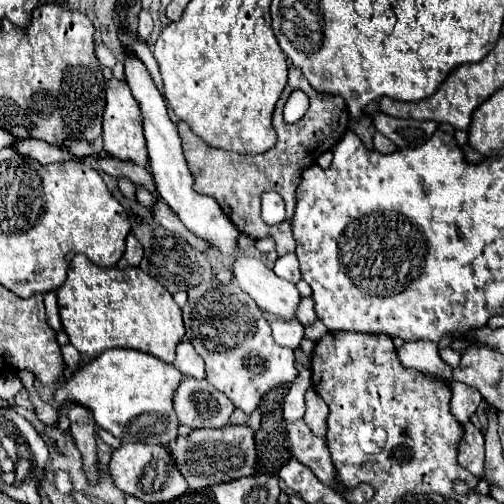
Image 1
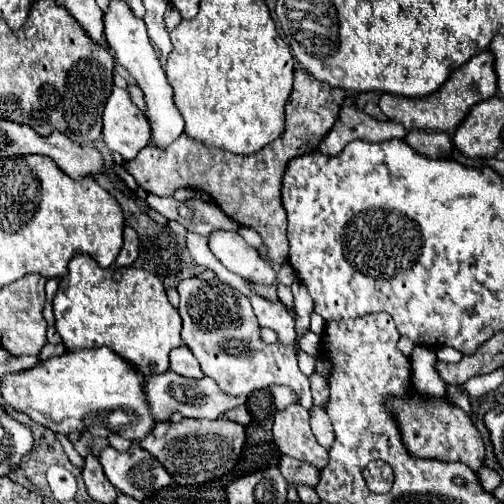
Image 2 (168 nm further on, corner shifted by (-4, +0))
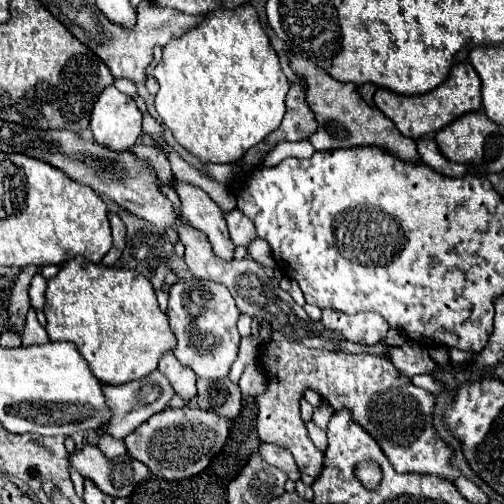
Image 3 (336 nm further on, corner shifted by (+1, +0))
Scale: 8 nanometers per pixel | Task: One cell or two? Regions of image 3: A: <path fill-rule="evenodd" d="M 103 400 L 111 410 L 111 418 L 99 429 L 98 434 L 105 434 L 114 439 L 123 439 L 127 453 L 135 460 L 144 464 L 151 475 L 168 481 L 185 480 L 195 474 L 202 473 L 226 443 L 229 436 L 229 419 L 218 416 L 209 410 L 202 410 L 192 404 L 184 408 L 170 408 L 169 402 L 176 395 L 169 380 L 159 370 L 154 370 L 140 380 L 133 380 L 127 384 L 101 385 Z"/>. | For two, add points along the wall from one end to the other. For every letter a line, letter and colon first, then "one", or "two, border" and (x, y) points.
A: two, border (168, 407), (166, 406), (150, 415), (123, 439)

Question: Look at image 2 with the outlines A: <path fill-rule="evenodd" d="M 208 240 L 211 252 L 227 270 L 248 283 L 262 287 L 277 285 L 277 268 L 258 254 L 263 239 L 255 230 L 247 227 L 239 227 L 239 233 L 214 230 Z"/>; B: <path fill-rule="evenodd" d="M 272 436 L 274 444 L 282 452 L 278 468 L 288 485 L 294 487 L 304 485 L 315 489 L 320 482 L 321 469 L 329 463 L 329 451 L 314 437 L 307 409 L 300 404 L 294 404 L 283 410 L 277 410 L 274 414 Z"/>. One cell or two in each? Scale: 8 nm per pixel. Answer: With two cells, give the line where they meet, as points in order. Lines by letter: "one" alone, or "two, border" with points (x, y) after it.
A: two, border (237, 233), (251, 247), (257, 250)
B: two, border (282, 455), (285, 454), (307, 461), (320, 470)

